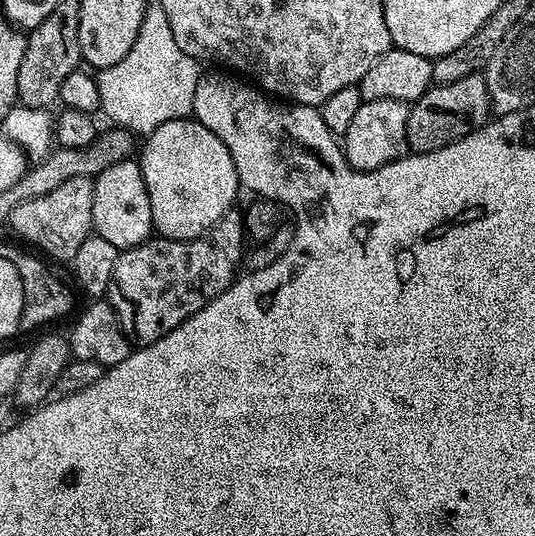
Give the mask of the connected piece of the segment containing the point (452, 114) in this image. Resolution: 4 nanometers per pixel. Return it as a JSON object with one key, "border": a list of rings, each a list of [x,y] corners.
{"border":[[[480,73],[463,76],[451,84],[432,85],[419,101],[412,103],[407,116],[407,144],[415,154],[435,152],[459,141],[490,121],[491,107],[484,77]]]}

